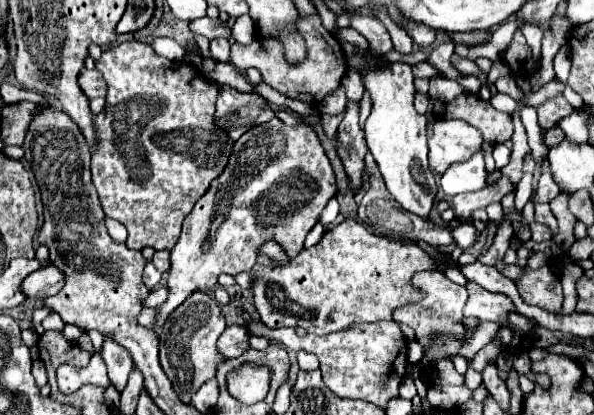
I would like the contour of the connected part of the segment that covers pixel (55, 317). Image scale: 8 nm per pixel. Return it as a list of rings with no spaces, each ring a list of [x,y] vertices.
[[[50,313],[44,321],[42,321],[42,327],[48,331],[48,329],[54,329],[54,331],[62,331],[64,329],[64,321],[60,319],[60,315],[58,313]]]

